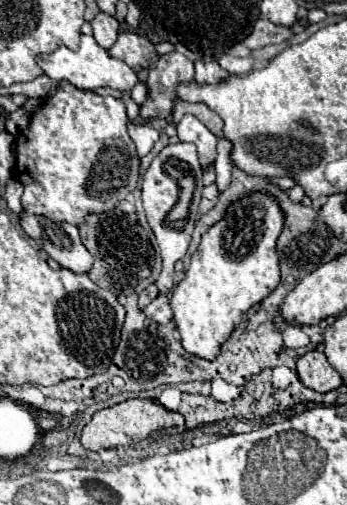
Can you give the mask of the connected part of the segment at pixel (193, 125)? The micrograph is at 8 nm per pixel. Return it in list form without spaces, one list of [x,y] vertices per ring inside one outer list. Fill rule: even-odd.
[[[183,115],[183,119],[177,123],[177,135],[181,141],[191,141],[197,145],[197,153],[203,169],[207,167],[207,163],[215,161],[217,137],[197,117]]]

